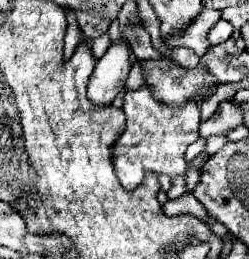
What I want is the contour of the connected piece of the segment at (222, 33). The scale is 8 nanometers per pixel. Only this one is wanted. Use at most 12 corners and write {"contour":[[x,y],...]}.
{"contour":[[219,20],[207,34],[211,46],[229,40],[231,24]]}

